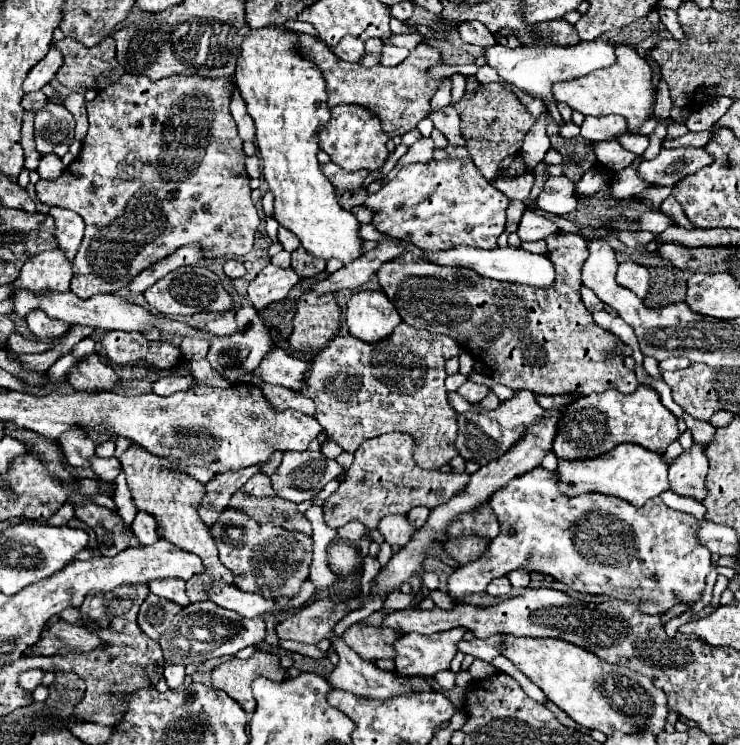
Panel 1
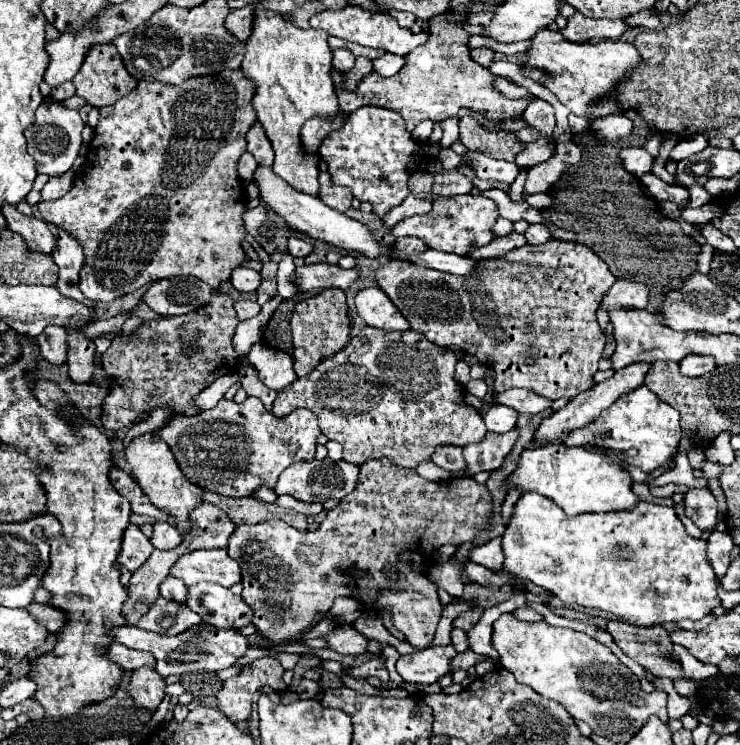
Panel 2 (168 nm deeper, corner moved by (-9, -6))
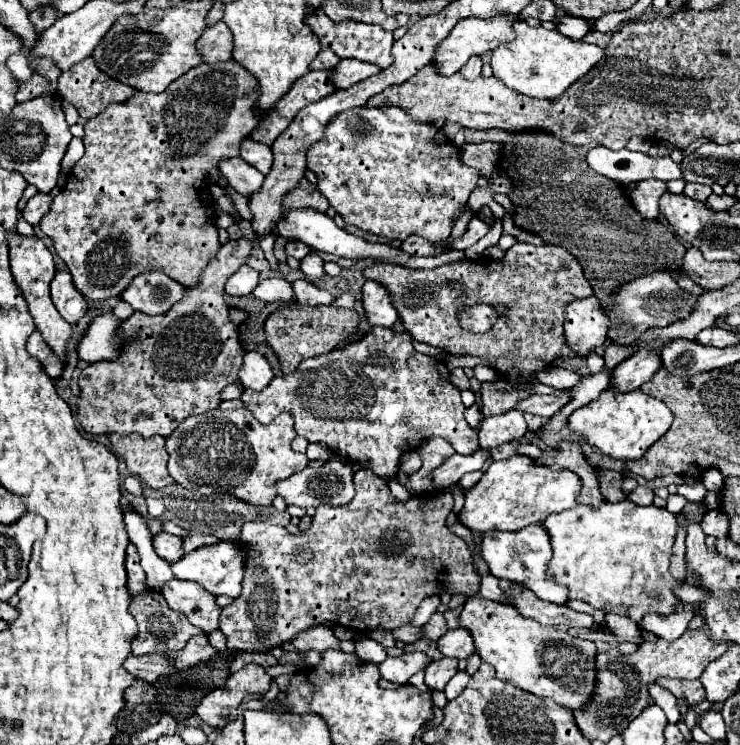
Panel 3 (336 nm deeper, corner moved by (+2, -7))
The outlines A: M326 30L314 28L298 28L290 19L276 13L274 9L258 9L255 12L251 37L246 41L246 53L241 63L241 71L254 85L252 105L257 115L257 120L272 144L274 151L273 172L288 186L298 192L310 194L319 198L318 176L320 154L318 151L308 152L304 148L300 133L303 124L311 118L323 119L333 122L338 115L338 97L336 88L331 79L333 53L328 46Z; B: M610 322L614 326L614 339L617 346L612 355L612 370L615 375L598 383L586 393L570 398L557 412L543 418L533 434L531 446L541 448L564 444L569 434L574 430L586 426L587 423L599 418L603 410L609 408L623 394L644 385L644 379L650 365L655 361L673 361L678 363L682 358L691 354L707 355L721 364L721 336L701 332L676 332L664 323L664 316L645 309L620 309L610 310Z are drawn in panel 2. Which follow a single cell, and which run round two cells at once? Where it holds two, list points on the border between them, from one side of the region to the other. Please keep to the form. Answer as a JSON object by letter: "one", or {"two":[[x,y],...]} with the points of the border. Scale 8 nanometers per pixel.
{"A":"one","B":{"two":[[650,364],[640,361],[629,363],[615,370]]}}

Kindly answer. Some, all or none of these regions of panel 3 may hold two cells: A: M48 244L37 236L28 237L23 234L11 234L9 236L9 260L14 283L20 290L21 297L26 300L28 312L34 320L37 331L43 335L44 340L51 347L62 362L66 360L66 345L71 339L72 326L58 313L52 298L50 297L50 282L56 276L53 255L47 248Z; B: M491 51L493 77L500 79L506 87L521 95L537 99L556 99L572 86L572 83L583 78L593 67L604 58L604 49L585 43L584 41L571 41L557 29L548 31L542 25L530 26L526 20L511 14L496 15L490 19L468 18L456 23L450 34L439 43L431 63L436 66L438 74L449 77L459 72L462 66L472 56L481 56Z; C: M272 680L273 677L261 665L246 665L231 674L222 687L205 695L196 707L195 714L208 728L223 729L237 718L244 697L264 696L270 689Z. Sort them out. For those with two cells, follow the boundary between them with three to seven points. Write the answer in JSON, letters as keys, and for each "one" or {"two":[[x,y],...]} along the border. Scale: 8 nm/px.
{"A":"one","B":{"two":[[517,17],[511,25],[514,35],[512,39],[498,45],[491,52]]},"C":"one"}

